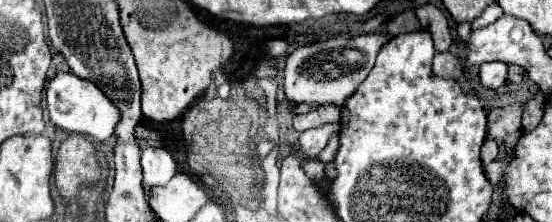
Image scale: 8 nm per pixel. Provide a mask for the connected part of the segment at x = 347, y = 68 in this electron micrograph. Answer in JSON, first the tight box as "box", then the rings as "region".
{"box":[283,33,389,105],"region":[[[369,33],[359,37],[335,37],[329,41],[319,41],[313,45],[299,47],[287,57],[283,69],[283,87],[291,103],[319,103],[319,105],[343,105],[357,87],[365,81],[375,65],[375,57],[383,43],[389,41],[383,33]]]}

